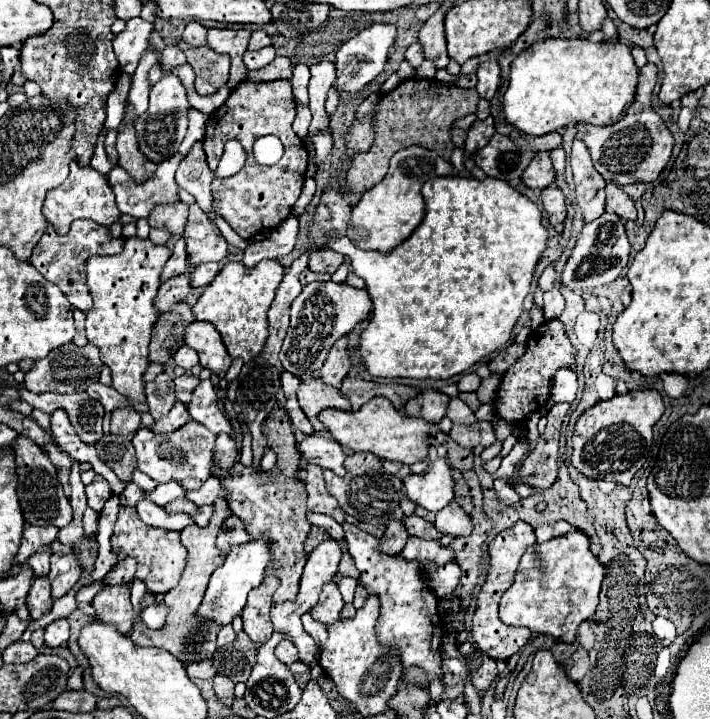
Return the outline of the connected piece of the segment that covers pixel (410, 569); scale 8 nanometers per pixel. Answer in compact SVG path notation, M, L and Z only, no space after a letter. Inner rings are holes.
M345 522L345 542L359 570L359 584L375 592L381 600L377 636L379 642L393 642L399 646L401 662L405 668L419 666L427 672L429 680L441 676L441 618L437 614L437 598L421 578L421 566L407 562L401 556L385 556L379 552L379 540L359 530L355 524Z

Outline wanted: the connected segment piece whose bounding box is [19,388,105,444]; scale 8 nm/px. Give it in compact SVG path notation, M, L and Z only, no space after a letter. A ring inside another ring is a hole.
M19 388L19 394L21 394L21 400L29 402L33 408L39 406L47 414L51 414L57 408L63 408L69 414L73 428L77 430L79 438L85 444L95 444L103 436L101 420L103 420L105 410L97 400L93 400L91 396L85 396L85 392L81 394L53 394L53 392L35 394L35 392L29 392L27 388Z

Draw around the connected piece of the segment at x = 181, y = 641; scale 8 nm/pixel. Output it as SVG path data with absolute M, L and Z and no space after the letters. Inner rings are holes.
M217 498L213 502L213 516L205 528L191 524L181 530L181 544L187 548L189 554L187 554L187 566L185 566L185 572L183 572L179 584L165 594L165 604L171 608L171 612L167 616L167 626L163 630L149 630L143 624L141 626L141 646L159 646L159 648L171 652L173 656L177 656L179 660L185 658L185 662L187 660L191 662L195 658L207 658L215 652L215 640L217 640L219 628L213 622L205 622L205 620L199 620L199 628L197 628L195 612L203 600L203 594L207 590L213 570L219 568L225 560L223 552L215 544L215 538L219 534L219 526L223 526L223 522L229 516L231 516L231 510L227 506L227 500Z

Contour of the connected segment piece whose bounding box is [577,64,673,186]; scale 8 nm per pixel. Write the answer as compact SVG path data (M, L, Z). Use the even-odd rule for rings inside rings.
M645 64L639 72L639 86L635 94L635 102L629 112L611 126L591 126L579 124L577 138L585 142L591 152L591 160L595 170L613 184L625 186L633 182L653 182L661 170L667 166L673 150L673 136L663 122L663 118L651 106L651 92L657 82L657 66Z

